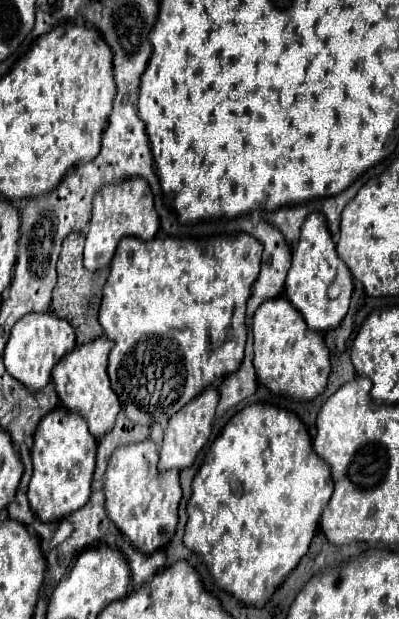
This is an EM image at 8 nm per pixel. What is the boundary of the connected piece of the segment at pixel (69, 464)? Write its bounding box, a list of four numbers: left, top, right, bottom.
[28,406,96,522]

